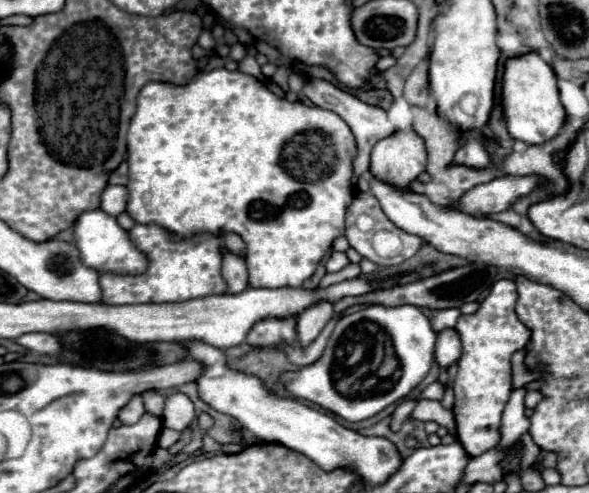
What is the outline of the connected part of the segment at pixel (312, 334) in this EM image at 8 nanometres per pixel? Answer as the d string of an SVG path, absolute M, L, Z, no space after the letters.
M313 305L311 309L305 309L297 317L297 337L301 347L307 347L309 343L313 343L331 317L333 317L331 305Z

